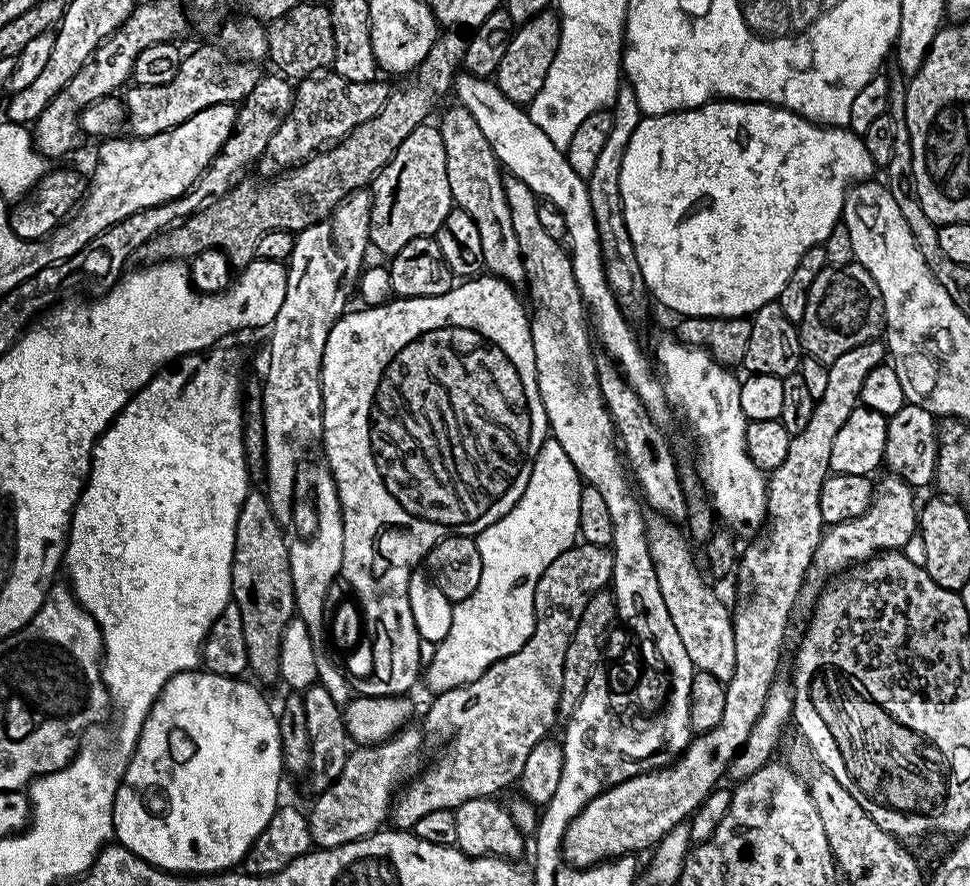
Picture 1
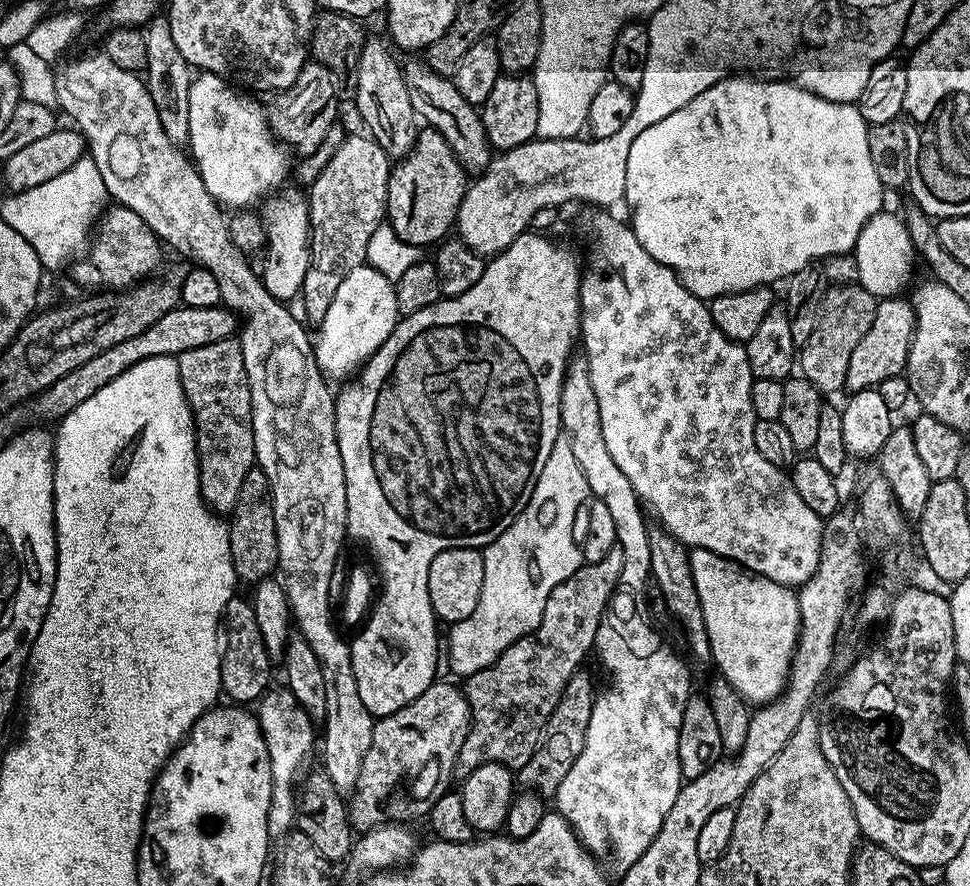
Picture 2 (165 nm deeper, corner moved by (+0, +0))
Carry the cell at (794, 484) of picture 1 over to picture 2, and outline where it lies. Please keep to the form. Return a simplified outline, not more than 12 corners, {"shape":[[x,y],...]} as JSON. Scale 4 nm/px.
{"shape":[[884,298],[847,367],[849,393],[908,367],[916,312]]}

